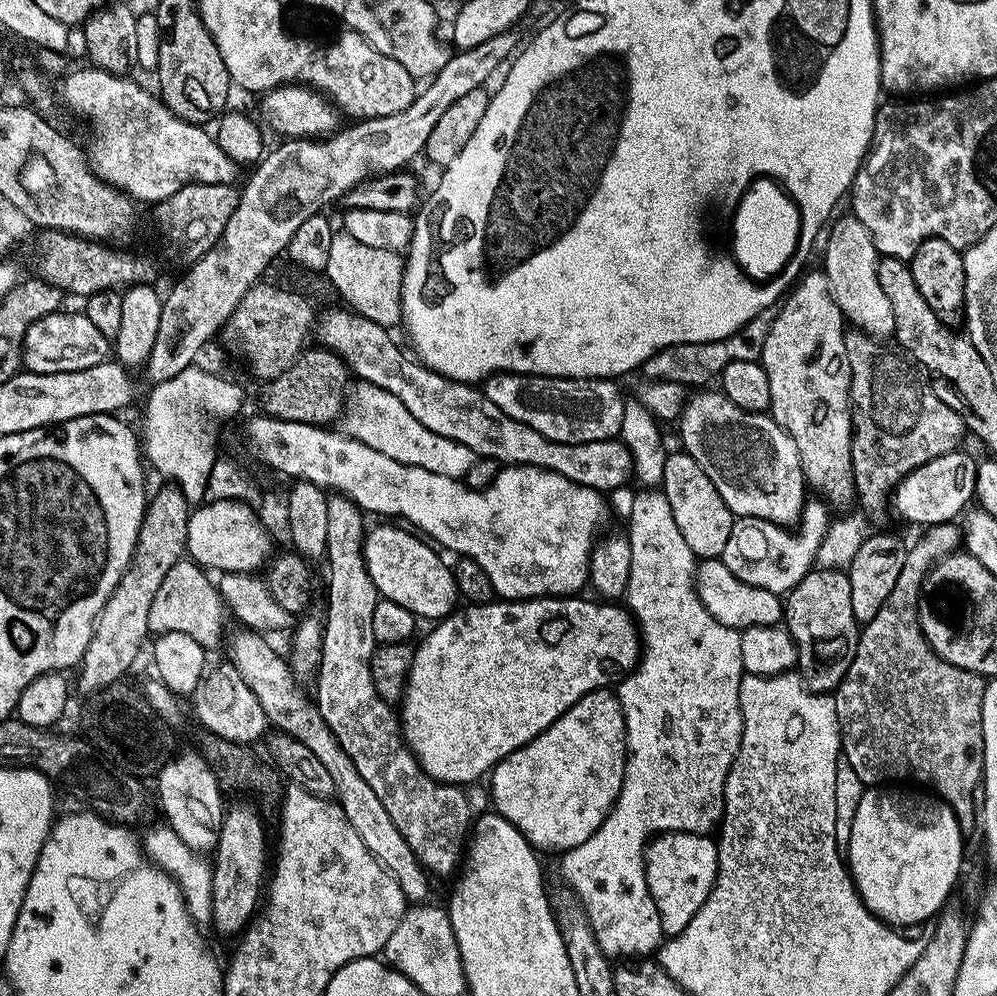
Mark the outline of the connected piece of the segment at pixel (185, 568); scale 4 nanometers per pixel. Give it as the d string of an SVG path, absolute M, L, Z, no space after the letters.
M191 559L180 560L178 566L170 570L166 582L162 582L158 598L154 598L154 607L150 609L150 633L157 637L186 634L205 650L218 647L224 640L226 605L219 587L208 576L211 575Z

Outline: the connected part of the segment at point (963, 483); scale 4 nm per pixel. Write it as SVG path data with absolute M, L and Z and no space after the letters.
M964 450L945 452L934 458L934 462L926 462L926 466L914 470L914 474L907 476L896 487L894 512L896 508L897 514L908 524L931 526L959 521L969 511L968 503L972 504L976 500L979 472L977 465L977 458L967 456Z

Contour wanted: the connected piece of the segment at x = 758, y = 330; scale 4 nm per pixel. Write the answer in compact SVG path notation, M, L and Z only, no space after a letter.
M765 314L746 325L741 332L718 342L670 346L644 363L643 379L654 383L680 383L687 390L700 390L715 381L734 362L760 362L764 359L766 340L772 329L773 317Z

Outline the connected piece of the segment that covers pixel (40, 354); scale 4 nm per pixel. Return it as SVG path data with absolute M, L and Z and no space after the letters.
M61 310L30 326L24 339L23 367L34 374L74 374L105 363L110 356L110 340L97 330L87 314L75 316Z

